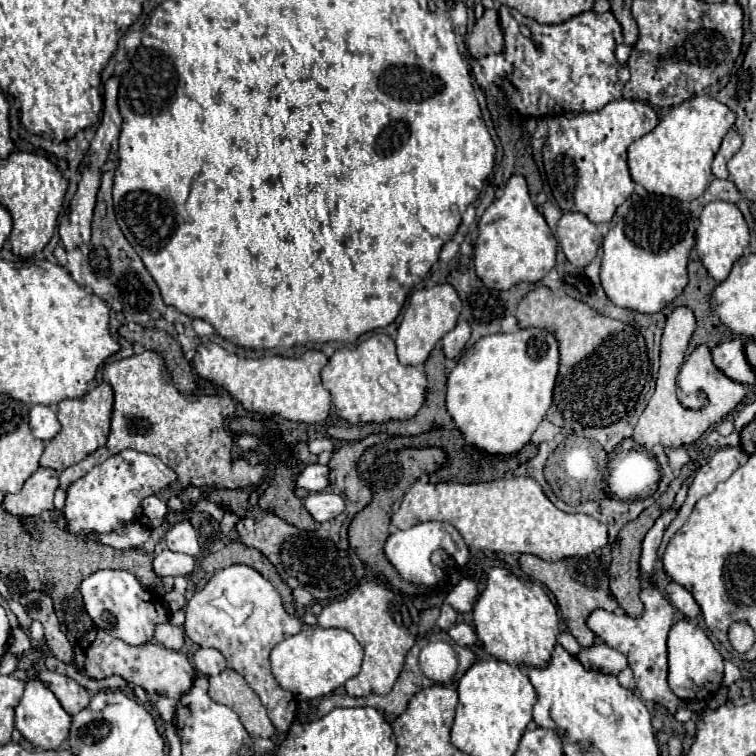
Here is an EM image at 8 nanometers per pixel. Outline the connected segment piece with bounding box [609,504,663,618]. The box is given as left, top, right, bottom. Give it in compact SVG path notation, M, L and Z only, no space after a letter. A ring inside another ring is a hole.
M653 504L649 508L645 508L637 520L633 522L627 522L619 536L617 536L617 542L613 544L613 560L611 560L611 566L609 566L609 574L611 574L611 582L609 582L609 590L611 594L615 596L615 600L619 602L619 606L625 610L627 616L641 616L643 614L643 602L639 600L639 592L641 592L641 576L639 576L639 554L641 554L641 542L647 534L647 530L653 526L653 522L661 516L661 508L659 504Z

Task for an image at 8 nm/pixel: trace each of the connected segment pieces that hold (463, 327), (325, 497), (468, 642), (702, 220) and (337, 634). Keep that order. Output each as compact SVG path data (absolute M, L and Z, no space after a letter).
M465 320L457 322L457 326L455 326L449 334L443 336L443 352L445 352L445 356L451 358L451 360L457 358L457 356L461 354L463 346L467 344L469 336L471 336L471 328L469 328L469 324L467 324Z
M323 490L323 492L309 494L305 500L305 508L317 522L327 522L345 510L345 502L335 492Z
M455 624L455 626L449 628L447 634L449 634L459 646L473 646L473 644L477 642L475 630L473 630L471 626L467 626L467 624Z
M709 202L703 208L703 212L699 216L697 234L695 234L695 248L697 248L699 260L703 262L707 272L715 278L715 282L723 282L729 276L731 266L735 264L737 258L743 256L745 248L749 246L749 236L751 234L749 234L747 222L735 204Z
M303 626L303 630L271 650L271 672L283 690L293 692L299 700L315 700L331 694L353 678L363 660L363 648L355 636L339 628Z

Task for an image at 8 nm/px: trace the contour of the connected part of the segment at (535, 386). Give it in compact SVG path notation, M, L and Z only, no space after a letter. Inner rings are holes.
M525 328L513 334L491 334L483 340L477 340L465 354L459 358L457 366L447 378L447 412L451 414L455 426L461 430L463 438L489 452L489 454L515 454L529 440L553 400L553 386L559 368L559 346L551 332L539 328Z

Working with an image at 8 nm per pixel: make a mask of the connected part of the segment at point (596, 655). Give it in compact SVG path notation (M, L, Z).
M607 644L583 648L579 652L577 660L585 668L595 668L595 670L607 672L607 674L619 674L623 668L627 668L627 658L621 652L617 652L615 648L609 648Z

